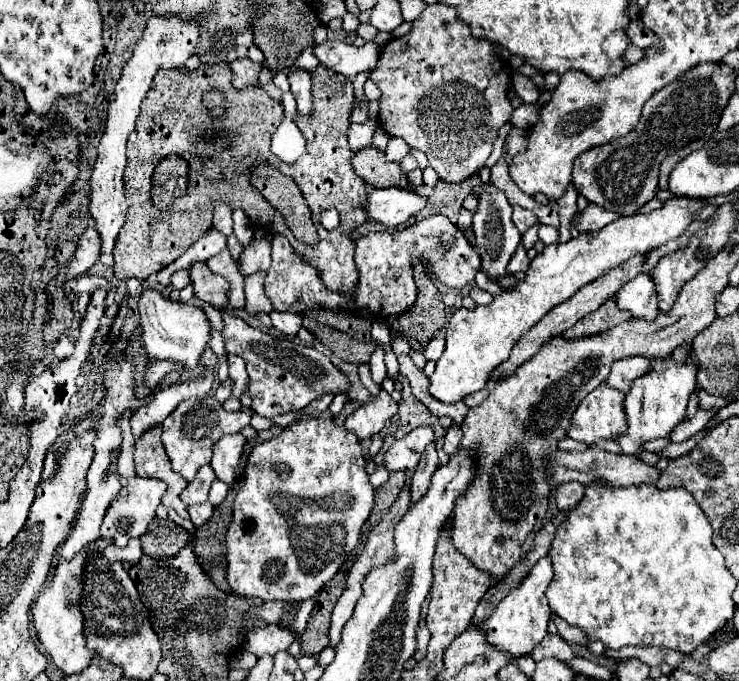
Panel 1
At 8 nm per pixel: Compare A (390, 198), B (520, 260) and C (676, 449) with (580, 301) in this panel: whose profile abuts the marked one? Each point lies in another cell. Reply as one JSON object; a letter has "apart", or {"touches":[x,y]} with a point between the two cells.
{"A":"apart","B":"apart","C":"apart"}

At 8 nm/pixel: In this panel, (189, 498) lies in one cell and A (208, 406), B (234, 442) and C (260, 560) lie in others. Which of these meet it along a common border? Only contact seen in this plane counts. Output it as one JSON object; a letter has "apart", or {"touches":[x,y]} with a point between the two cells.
{"A":{"touches":[198,471]},"B":{"touches":[213,471]},"C":"apart"}

